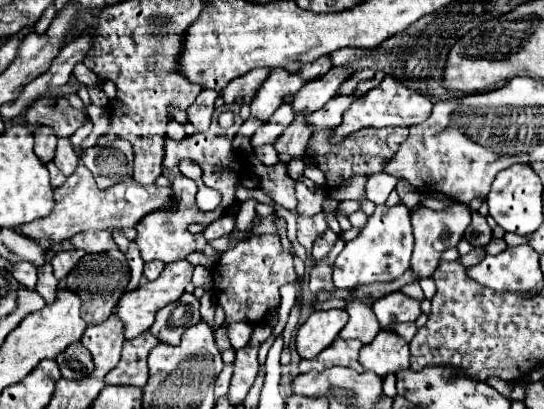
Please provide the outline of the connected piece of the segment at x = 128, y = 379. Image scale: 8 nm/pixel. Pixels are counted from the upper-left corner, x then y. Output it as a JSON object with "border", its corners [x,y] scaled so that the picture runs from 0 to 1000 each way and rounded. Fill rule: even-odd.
{"border":[[[267,809],[263,819],[237,829],[226,839],[222,883],[215,897],[208,897],[193,917],[193,941],[252,941],[267,946],[274,927],[270,902],[270,868],[292,834],[278,819],[278,809]]]}

